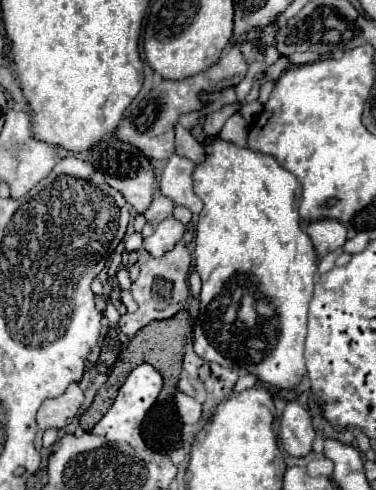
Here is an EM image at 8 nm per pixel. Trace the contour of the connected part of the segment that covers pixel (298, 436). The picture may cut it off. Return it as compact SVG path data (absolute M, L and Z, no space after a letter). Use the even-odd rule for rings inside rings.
M295 401L287 403L279 419L279 439L283 449L293 457L303 457L311 453L313 437L315 437L315 429L311 425L311 417L307 409L303 409Z

